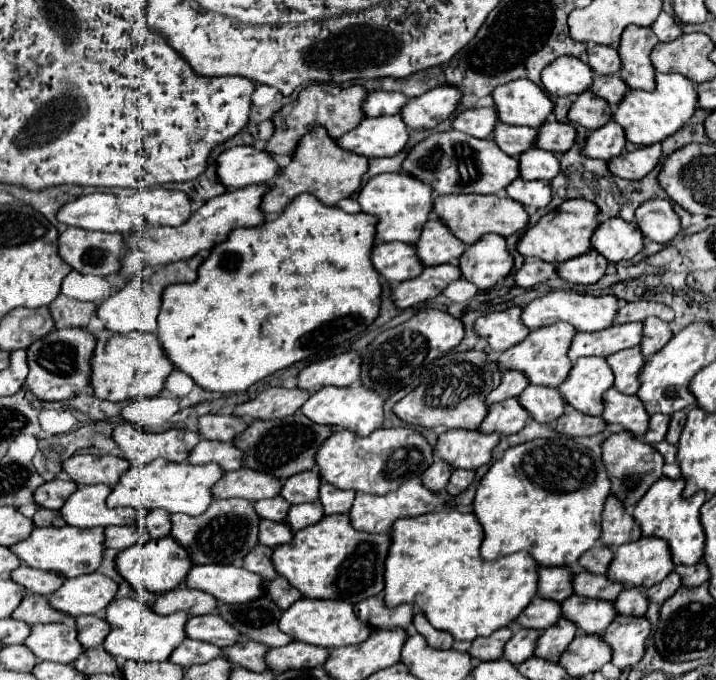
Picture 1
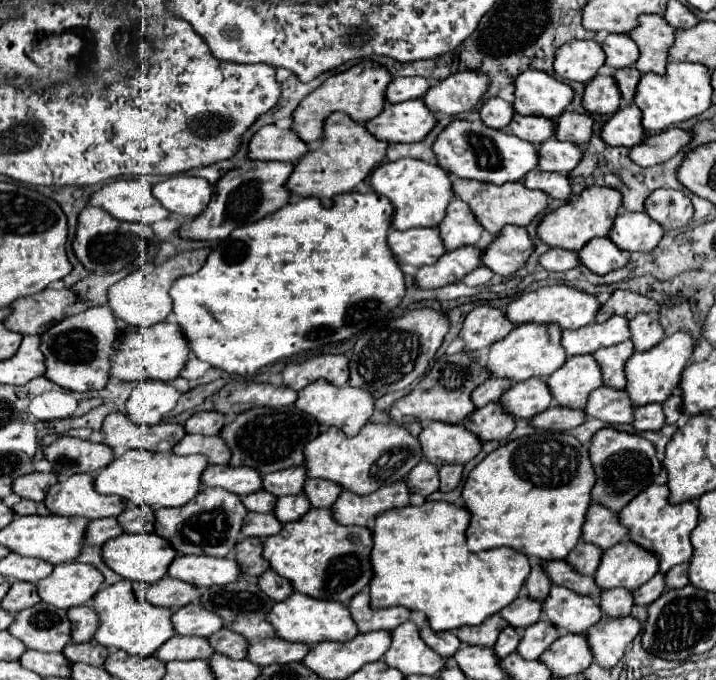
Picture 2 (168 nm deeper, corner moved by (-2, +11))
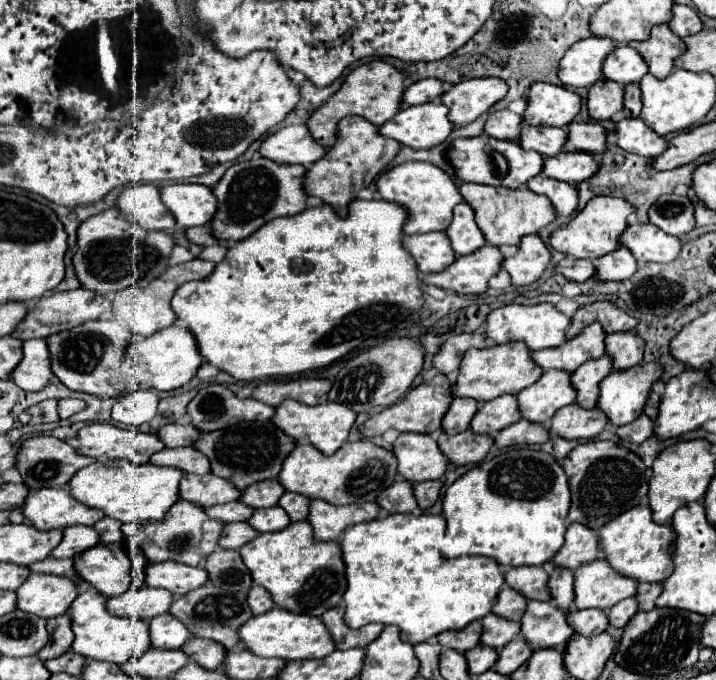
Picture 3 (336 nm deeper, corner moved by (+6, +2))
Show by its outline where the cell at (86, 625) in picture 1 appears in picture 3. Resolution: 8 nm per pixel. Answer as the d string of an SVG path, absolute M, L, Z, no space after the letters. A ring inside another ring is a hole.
M59 615L47 621L47 629L51 635L51 643L41 649L39 657L43 661L59 657L61 653L67 653L73 643L73 631L71 631L71 617L69 615Z

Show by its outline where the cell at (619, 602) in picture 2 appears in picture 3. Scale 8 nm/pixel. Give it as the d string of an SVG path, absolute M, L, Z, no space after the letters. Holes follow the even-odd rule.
M577 609L569 615L569 621L575 627L575 631L585 637L599 635L609 627L607 611L603 611L603 609L583 609L583 611Z

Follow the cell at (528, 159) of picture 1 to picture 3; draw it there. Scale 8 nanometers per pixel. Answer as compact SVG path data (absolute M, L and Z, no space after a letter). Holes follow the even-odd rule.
M561 151L557 157L545 159L545 169L541 175L549 179L559 179L565 183L579 183L595 175L599 169L599 163L589 153L565 153Z

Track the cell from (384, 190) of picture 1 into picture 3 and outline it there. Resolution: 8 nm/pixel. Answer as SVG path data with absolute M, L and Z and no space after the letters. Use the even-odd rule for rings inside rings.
M409 161L385 171L377 181L377 191L381 199L397 203L405 207L407 221L403 225L405 235L415 233L429 233L429 231L445 231L453 217L453 207L461 203L461 195L455 187L455 181L449 173L441 171L439 167L423 161Z

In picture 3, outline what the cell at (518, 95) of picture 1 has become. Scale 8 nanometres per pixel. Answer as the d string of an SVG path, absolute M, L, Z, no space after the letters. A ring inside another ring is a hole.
M533 83L529 87L523 121L537 127L567 127L579 109L581 97L577 93L551 83Z

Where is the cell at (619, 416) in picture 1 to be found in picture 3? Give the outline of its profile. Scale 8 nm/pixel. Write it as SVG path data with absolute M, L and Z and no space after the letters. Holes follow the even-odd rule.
M573 403L559 409L551 421L551 433L565 439L593 439L605 427L609 419L601 409L581 409L581 405Z

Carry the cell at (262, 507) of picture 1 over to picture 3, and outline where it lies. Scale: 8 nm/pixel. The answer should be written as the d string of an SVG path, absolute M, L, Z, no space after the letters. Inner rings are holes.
M233 501L233 503L225 503L225 505L213 505L209 509L205 509L209 513L209 517L219 519L223 523L233 523L233 521L249 521L249 517L253 515L253 509L249 505L245 505L243 501Z

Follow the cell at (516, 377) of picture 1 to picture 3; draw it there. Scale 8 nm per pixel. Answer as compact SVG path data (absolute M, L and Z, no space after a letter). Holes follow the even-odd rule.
M455 397L449 411L443 417L443 431L449 435L455 435L469 429L477 413L477 407L479 407L477 401L469 401L467 397Z

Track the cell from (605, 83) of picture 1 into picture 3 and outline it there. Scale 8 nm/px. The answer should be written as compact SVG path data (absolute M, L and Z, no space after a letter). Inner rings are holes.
M629 83L625 85L625 107L623 113L627 117L639 117L641 113L641 91L637 83Z

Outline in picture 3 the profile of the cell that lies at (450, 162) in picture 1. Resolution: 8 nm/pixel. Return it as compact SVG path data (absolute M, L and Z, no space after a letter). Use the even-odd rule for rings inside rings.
M483 133L481 137L459 137L451 141L447 159L455 171L455 177L463 183L479 183L507 189L523 187L531 177L539 175L543 167L543 157L537 151L525 151L517 141L497 141L487 133Z

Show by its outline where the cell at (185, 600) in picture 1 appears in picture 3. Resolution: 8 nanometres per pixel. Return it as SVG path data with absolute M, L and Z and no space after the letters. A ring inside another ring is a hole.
M143 585L139 589L129 589L125 595L111 597L107 609L119 617L131 617L137 621L151 621L153 617L169 611L175 597L167 589L155 589Z

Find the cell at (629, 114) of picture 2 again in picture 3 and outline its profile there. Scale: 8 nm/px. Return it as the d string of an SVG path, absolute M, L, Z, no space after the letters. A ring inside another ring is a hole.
M639 117L621 119L619 123L615 123L613 133L617 135L617 145L627 153L657 157L667 147L667 141L661 135L653 133L653 129L649 129Z

